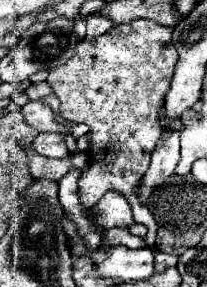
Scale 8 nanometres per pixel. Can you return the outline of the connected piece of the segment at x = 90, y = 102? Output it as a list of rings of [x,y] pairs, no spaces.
[[[135,20],[127,24],[117,24],[113,26],[107,34],[93,38],[91,42],[83,40],[75,48],[75,56],[69,58],[63,66],[55,66],[55,70],[49,70],[47,84],[53,88],[55,96],[61,100],[61,114],[67,120],[73,120],[77,124],[87,124],[91,128],[91,162],[89,168],[83,170],[79,178],[79,198],[85,208],[93,208],[105,192],[117,190],[121,192],[131,208],[133,208],[133,218],[137,224],[147,226],[147,236],[145,242],[149,248],[155,250],[155,234],[157,234],[157,224],[143,204],[139,204],[139,196],[135,194],[137,182],[143,178],[149,166],[151,152],[155,150],[157,140],[163,134],[163,128],[159,124],[159,108],[165,102],[165,94],[169,90],[173,70],[177,64],[177,50],[171,42],[171,32],[173,28],[161,26],[151,20]]]

